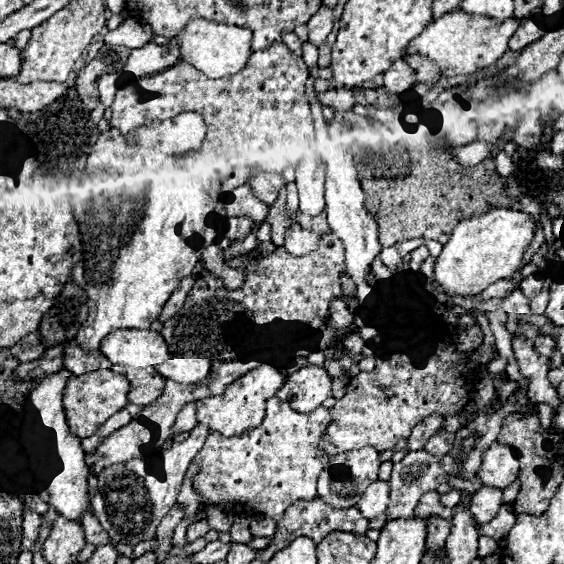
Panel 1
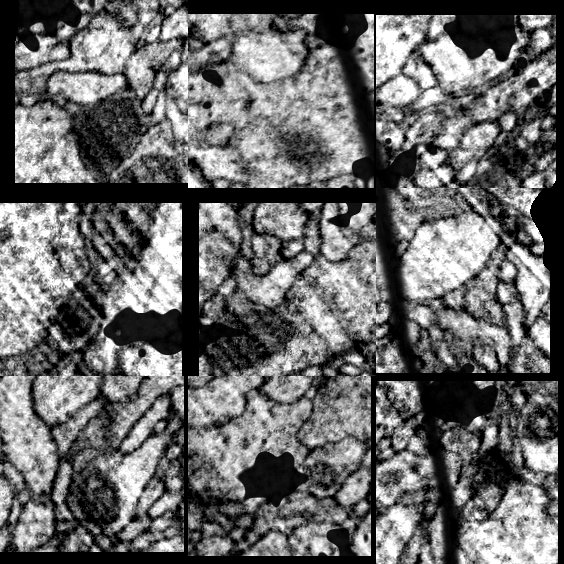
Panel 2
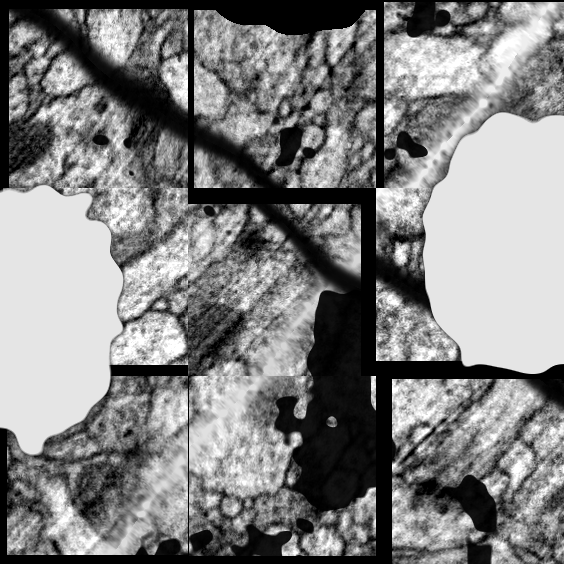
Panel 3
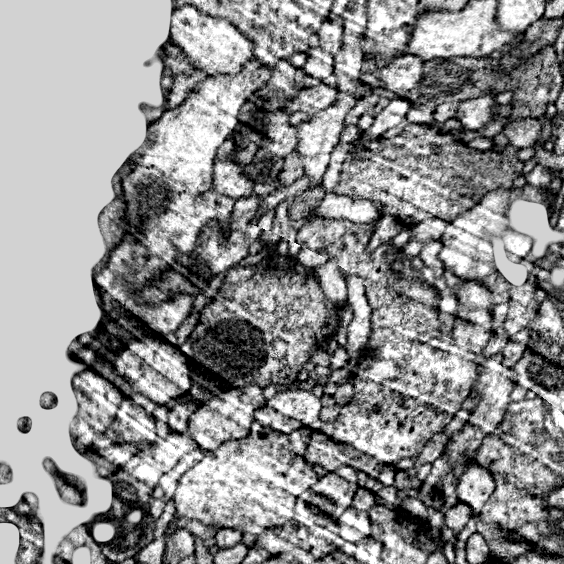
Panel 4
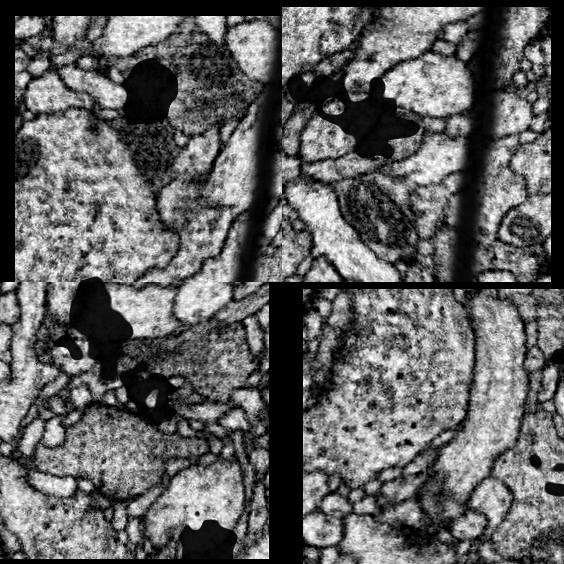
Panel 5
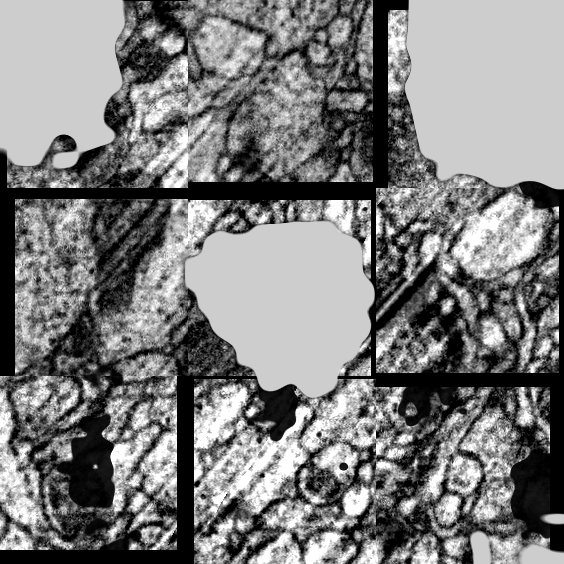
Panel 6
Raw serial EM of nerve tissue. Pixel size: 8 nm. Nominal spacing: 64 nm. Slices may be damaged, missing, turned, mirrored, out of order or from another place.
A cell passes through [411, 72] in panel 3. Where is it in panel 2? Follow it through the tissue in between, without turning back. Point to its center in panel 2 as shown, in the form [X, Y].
[462, 62]

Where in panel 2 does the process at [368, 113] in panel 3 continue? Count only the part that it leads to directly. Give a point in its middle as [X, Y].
[400, 93]

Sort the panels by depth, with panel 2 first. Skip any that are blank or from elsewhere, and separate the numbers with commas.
2, 1, 6, 4, 5, 3

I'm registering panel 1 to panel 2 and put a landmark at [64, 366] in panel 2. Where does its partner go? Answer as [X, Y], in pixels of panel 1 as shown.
[57, 352]

